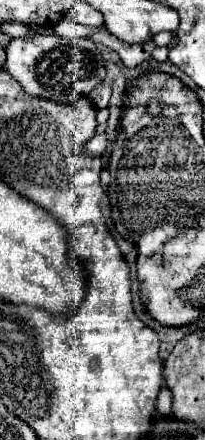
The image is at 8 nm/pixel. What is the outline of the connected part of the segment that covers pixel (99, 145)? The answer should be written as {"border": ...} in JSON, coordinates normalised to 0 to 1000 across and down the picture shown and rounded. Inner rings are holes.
{"border":[[[468,307],[459,316],[429,320],[420,339],[429,339],[429,348],[449,348],[449,352],[498,352],[498,343],[517,339],[517,325],[527,325],[517,307]]]}

